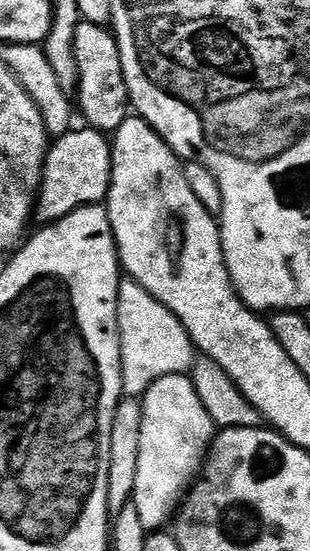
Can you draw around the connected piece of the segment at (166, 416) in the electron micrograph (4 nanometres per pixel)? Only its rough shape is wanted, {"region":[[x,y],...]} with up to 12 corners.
{"region":[[188,376],[143,396],[132,502],[147,531],[174,520],[215,426]]}

